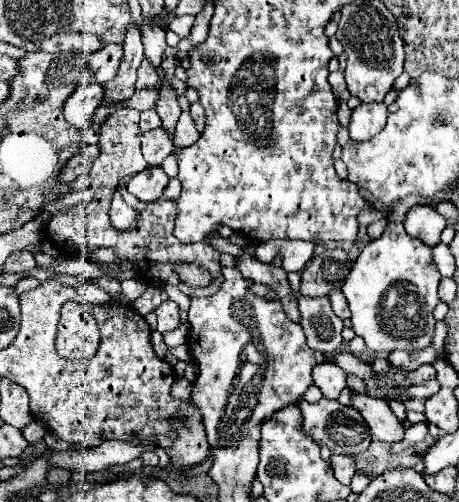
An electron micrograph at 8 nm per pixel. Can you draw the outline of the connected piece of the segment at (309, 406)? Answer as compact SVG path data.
M321 399L317 403L299 401L299 409L303 413L303 431L313 441L325 441L325 445L331 449L331 453L343 453L343 455L357 455L365 451L371 443L369 429L361 417L361 413L349 405L341 405L339 401Z

